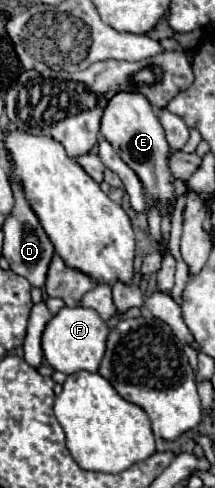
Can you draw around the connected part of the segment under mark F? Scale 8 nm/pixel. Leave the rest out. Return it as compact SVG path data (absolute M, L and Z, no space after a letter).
M64 306L48 324L42 336L42 350L44 350L44 358L46 362L64 374L74 374L80 370L86 372L96 372L104 350L106 350L106 338L108 338L108 324L98 316L96 310L84 308L84 306L76 306L76 308L68 308Z

